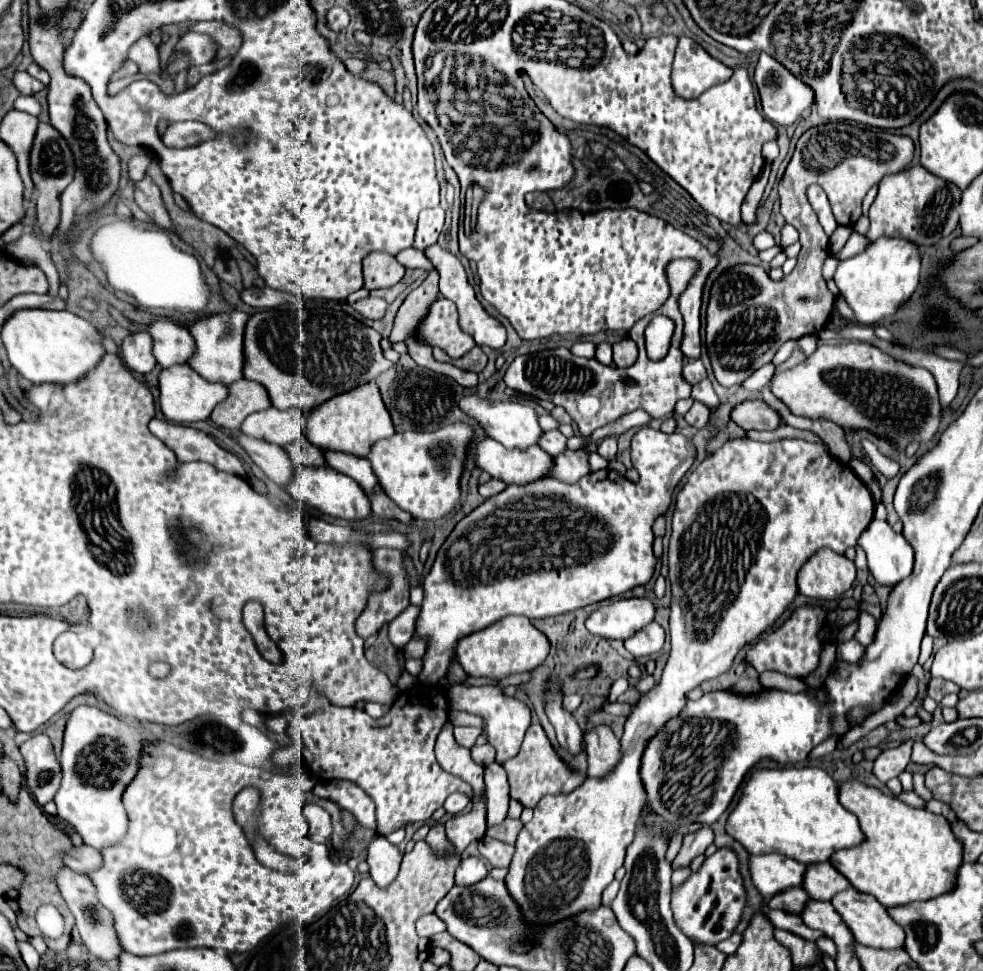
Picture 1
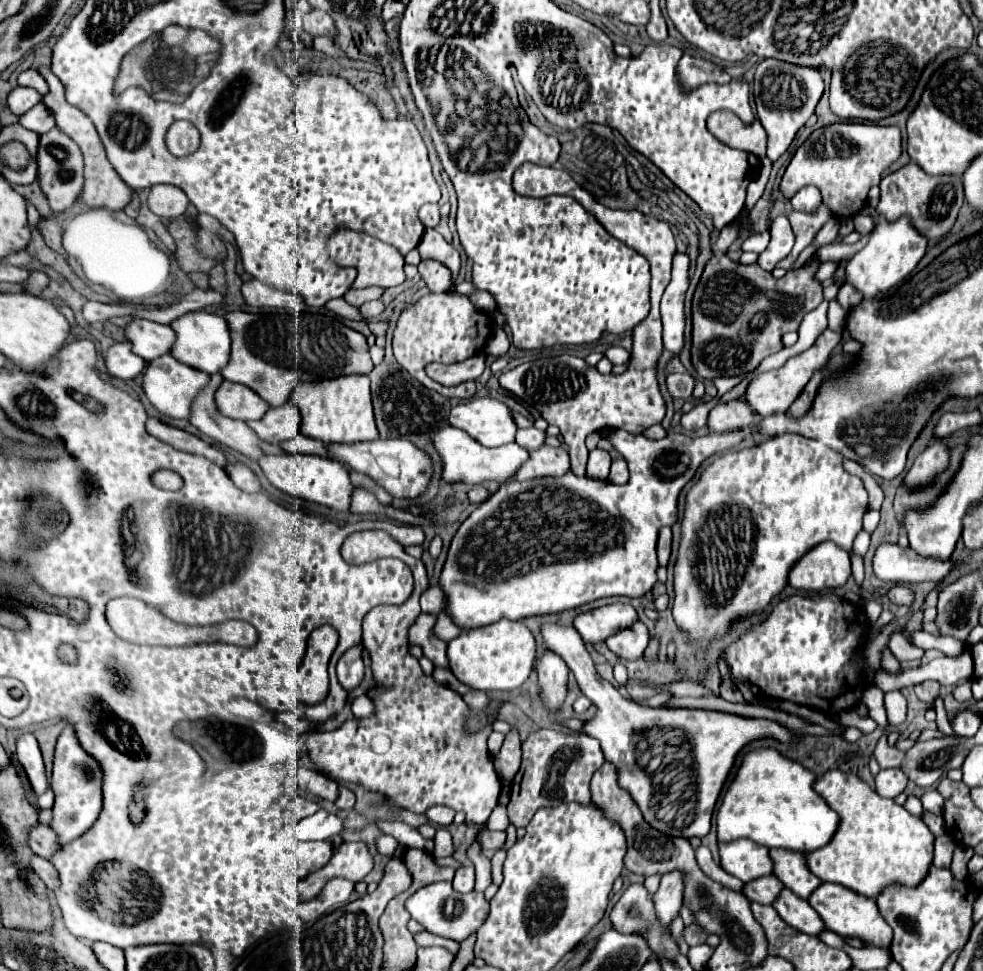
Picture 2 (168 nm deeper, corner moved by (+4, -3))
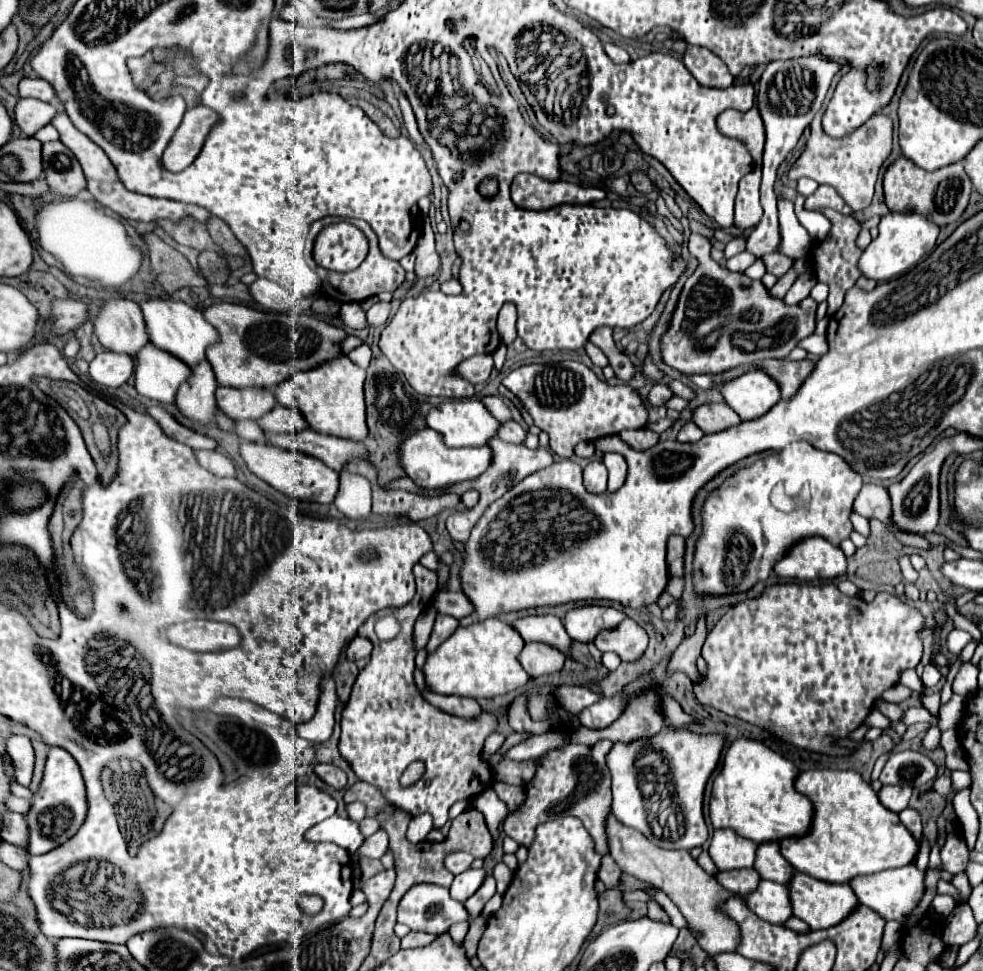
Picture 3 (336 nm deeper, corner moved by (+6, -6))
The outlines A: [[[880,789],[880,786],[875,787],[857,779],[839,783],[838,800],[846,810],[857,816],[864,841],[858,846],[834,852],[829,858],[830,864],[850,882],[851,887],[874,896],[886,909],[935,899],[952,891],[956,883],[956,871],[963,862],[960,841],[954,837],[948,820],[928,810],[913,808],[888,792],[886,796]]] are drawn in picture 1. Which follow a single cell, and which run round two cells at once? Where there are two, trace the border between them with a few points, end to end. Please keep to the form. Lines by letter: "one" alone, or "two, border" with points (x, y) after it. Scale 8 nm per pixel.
A: one

